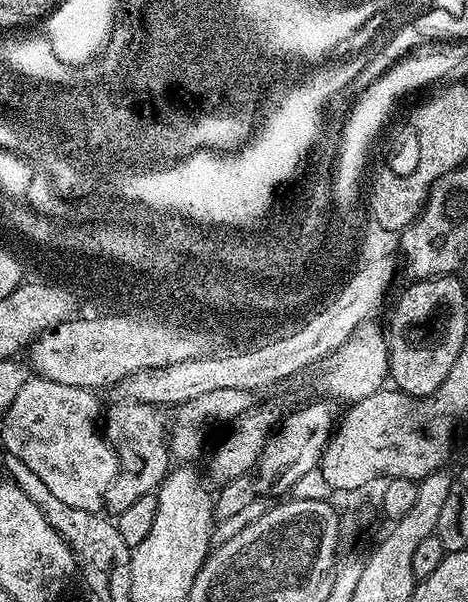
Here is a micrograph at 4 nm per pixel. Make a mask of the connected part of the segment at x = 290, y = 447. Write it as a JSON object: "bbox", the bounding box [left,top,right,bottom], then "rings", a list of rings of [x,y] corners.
{"bbox":[258,402,337,492],"rings":[[[330,402],[307,403],[295,412],[284,414],[280,424],[271,432],[271,440],[259,458],[258,470],[263,471],[263,483],[267,487],[276,487],[279,491],[290,492],[294,484],[305,473],[318,468],[323,459],[323,451],[331,439],[331,433],[337,426],[337,411]]]}

